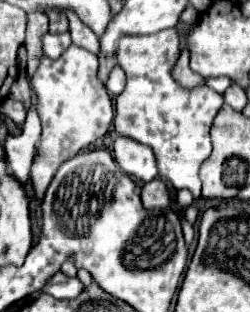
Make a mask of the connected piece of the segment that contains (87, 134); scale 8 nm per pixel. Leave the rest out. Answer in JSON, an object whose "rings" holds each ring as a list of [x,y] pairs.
{"rings":[[[70,45],[58,59],[50,59],[46,55],[42,55],[40,59],[40,65],[32,77],[32,87],[38,97],[36,111],[42,123],[42,135],[36,147],[30,177],[34,197],[38,201],[44,199],[46,187],[50,185],[50,179],[56,175],[58,167],[104,137],[114,119],[112,101],[106,87],[98,81],[96,71],[98,57],[76,45]]]}

